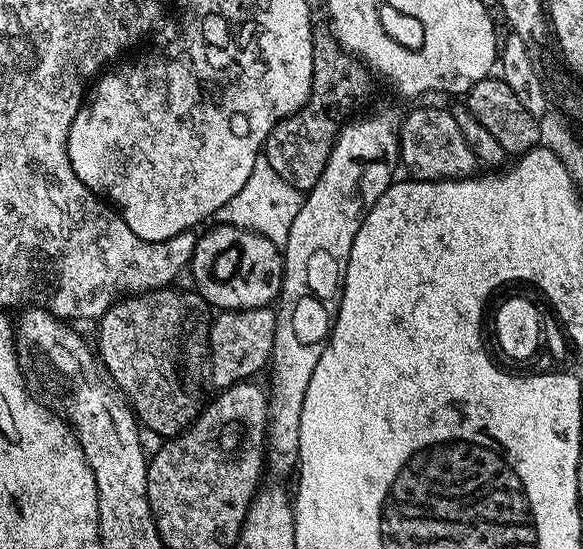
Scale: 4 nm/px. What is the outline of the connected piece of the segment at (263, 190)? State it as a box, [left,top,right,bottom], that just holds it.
[215,154,304,249]

